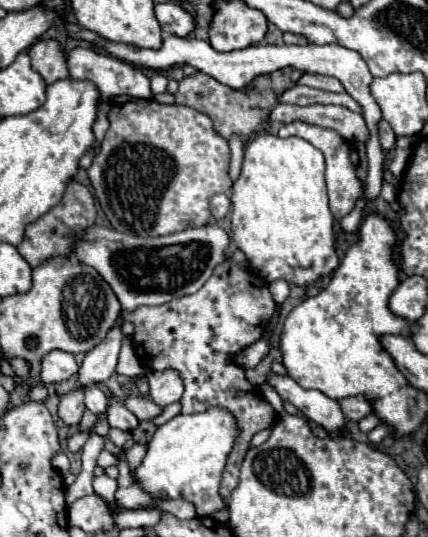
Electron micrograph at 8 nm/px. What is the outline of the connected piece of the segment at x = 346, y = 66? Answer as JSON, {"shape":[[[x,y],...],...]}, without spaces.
{"shape":[[[64,21],[64,29],[66,29],[68,37],[80,39],[80,41],[88,41],[88,43],[104,49],[108,55],[112,55],[116,59],[122,59],[122,61],[128,61],[132,65],[150,67],[150,69],[168,69],[168,67],[174,67],[174,65],[192,65],[194,69],[214,77],[216,81],[220,81],[222,85],[228,85],[232,89],[242,89],[244,85],[252,83],[260,75],[270,75],[274,71],[288,69],[288,67],[298,69],[298,71],[306,71],[306,73],[320,73],[320,75],[336,77],[346,87],[346,91],[360,103],[364,121],[366,121],[368,131],[370,131],[370,137],[366,141],[368,175],[366,175],[364,199],[366,199],[366,203],[372,203],[374,199],[380,197],[382,173],[384,173],[384,161],[386,161],[386,153],[384,153],[384,149],[380,147],[380,141],[378,141],[378,123],[382,121],[382,111],[380,111],[378,103],[370,97],[370,83],[372,83],[374,77],[372,77],[366,61],[362,59],[362,55],[358,51],[340,47],[336,43],[332,43],[332,45],[308,43],[308,45],[282,45],[282,47],[278,47],[278,45],[252,45],[252,47],[246,47],[246,49],[240,49],[240,51],[220,53],[220,51],[214,51],[208,41],[192,39],[192,37],[184,37],[182,39],[182,37],[176,37],[176,35],[164,35],[160,49],[142,49],[142,47],[128,45],[128,43],[108,41],[108,39],[100,37],[98,33],[90,31],[90,29],[84,29],[78,23]]]}

